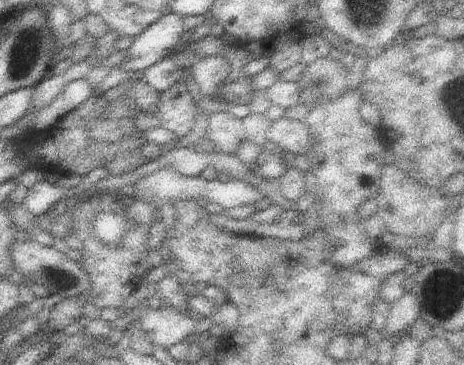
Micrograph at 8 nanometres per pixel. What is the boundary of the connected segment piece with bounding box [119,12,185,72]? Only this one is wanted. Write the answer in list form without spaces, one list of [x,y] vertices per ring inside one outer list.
[[[170,12],[159,18],[133,40],[119,68],[125,72],[142,72],[154,66],[175,50],[184,31],[181,15]]]

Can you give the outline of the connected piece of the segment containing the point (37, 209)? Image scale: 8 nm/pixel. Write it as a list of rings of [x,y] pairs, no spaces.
[[[40,180],[27,189],[27,196],[20,202],[28,212],[38,217],[51,209],[57,201],[67,194],[65,188]]]

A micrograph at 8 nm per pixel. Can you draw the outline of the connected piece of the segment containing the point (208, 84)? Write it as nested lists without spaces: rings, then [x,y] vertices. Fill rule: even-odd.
[[[222,57],[197,58],[189,68],[191,76],[197,84],[200,95],[207,98],[217,97],[219,84],[228,73],[229,64]]]

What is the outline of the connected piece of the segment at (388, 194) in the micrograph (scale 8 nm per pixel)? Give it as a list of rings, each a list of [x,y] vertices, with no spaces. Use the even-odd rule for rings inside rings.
[[[395,163],[385,164],[381,173],[381,180],[376,201],[375,214],[381,217],[381,220],[383,220],[385,226],[387,226],[387,230],[389,230],[389,232],[393,232],[393,234],[405,234],[405,236],[413,236],[413,234],[415,234],[415,230],[421,230],[421,234],[425,232],[425,234],[429,234],[429,236],[434,234],[434,230],[439,228],[439,225],[444,219],[444,212],[447,203],[444,191],[415,182],[402,170],[399,170],[399,168],[395,166]]]

